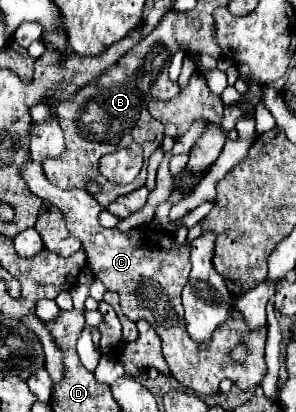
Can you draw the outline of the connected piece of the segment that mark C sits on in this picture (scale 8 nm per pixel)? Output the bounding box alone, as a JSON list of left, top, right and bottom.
[20,160,266,394]

